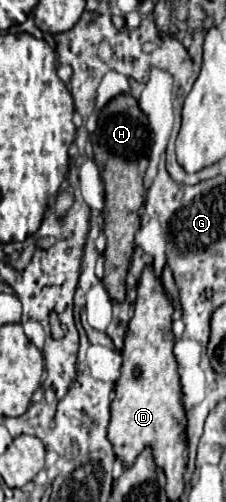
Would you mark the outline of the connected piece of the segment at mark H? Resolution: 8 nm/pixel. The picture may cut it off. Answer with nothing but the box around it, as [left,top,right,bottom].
[91,94,151,302]

